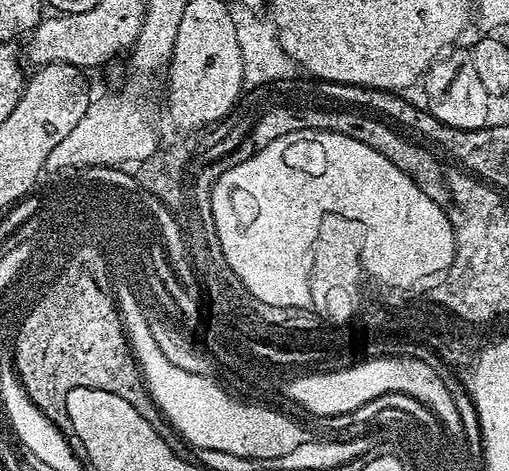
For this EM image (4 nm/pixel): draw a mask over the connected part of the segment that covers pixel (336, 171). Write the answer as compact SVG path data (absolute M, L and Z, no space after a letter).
M302 129L274 138L264 149L231 167L225 167L212 186L212 221L230 270L234 270L238 283L246 286L258 302L290 308L296 304L296 280L308 286L308 244L312 244L320 208L349 208L350 214L354 214L352 208L376 208L372 214L376 216L376 230L370 236L374 238L376 234L376 273L382 274L384 280L413 280L419 285L427 276L439 277L452 265L456 243L449 213L432 202L389 159L357 139L318 129Z

